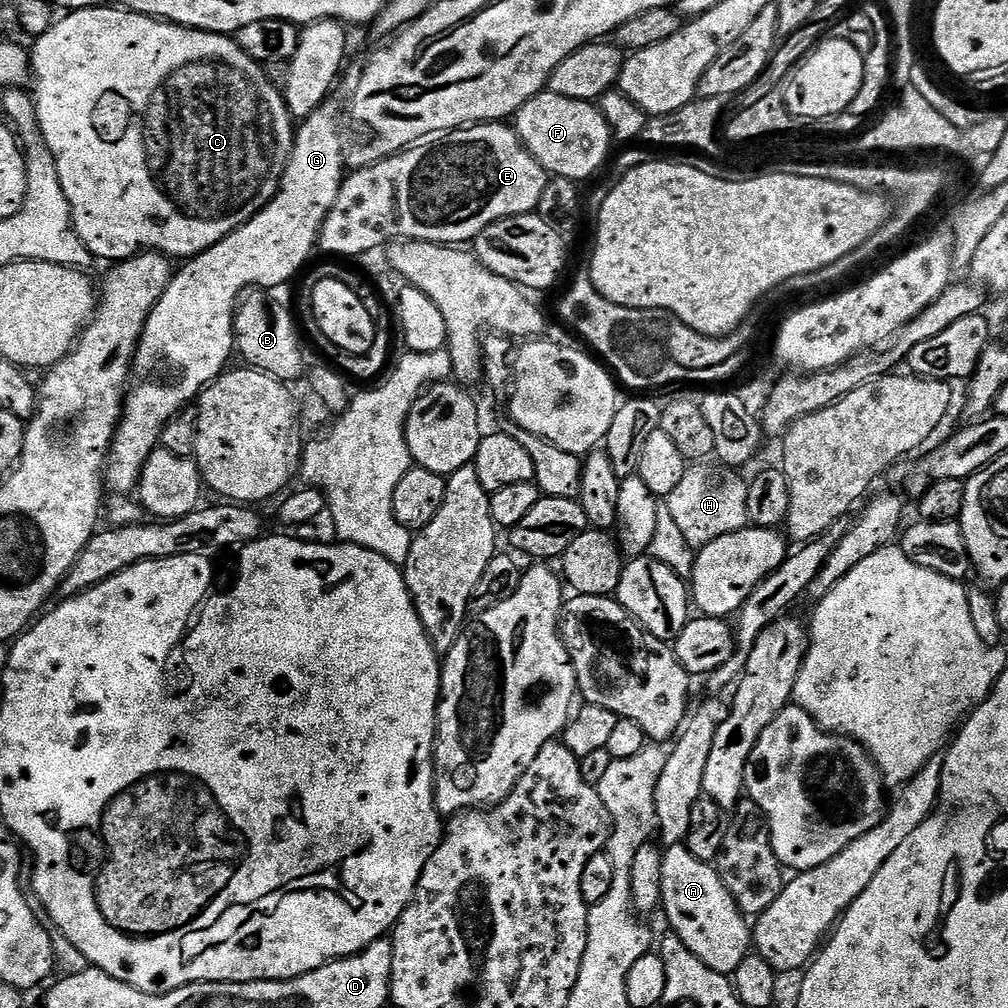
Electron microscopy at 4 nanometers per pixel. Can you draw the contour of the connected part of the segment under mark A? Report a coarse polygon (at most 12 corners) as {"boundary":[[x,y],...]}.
{"boundary":[[663,849],[662,916],[710,970],[753,947],[715,867]]}

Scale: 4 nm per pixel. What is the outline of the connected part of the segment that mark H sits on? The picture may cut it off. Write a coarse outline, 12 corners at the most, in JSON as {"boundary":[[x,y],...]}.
{"boundary":[[692,466],[666,498],[699,550],[749,527],[748,485]]}

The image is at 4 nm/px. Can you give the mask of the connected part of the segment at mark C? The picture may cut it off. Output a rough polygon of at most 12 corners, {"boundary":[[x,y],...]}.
{"boundary":[[119,6],[30,48],[93,257],[191,258],[294,121],[231,35]]}

